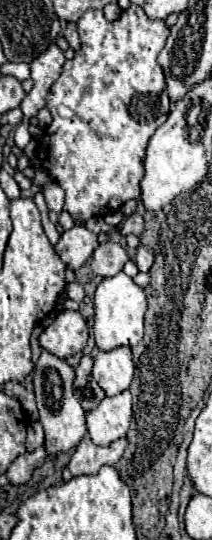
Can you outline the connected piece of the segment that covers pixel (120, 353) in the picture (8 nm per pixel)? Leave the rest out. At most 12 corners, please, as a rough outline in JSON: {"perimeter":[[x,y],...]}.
{"perimeter":[[130,348],[94,356],[92,376],[114,396],[134,376]]}

